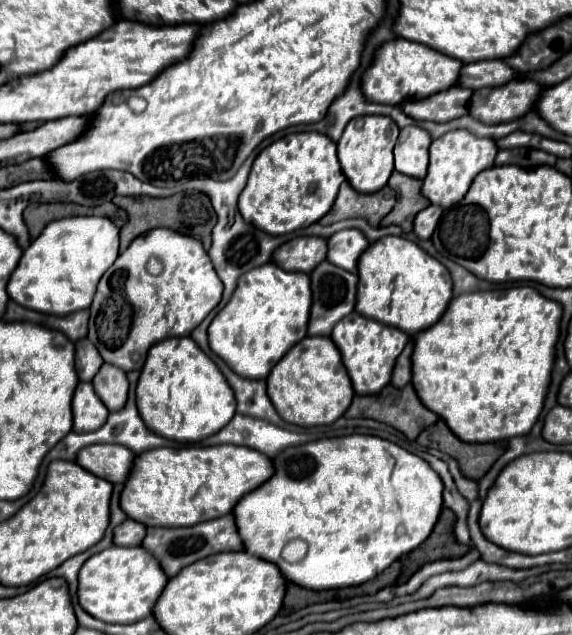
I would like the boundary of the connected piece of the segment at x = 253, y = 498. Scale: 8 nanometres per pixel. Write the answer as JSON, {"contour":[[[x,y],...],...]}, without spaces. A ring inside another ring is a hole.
{"contour":[[[344,435],[310,441],[282,451],[272,461],[274,475],[266,485],[258,487],[258,491],[236,503],[234,517],[246,551],[276,563],[282,567],[288,581],[306,589],[340,589],[374,579],[396,559],[424,543],[442,511],[444,483],[440,475],[418,455],[374,435]],[[290,539],[302,539],[308,543],[308,553],[298,563],[286,563],[280,557],[282,547]]]}

